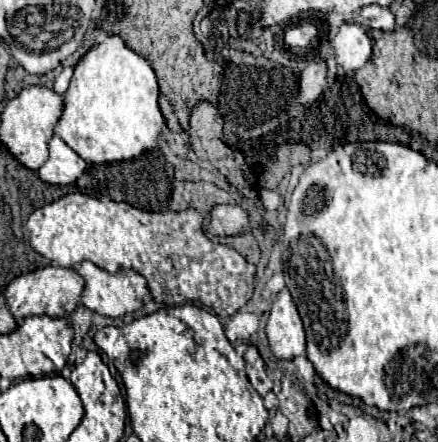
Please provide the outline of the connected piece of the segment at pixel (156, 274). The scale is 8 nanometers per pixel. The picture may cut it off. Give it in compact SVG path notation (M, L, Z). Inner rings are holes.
M71 193L41 209L35 209L27 219L27 229L31 247L39 255L47 257L53 265L77 267L81 261L91 261L109 273L115 273L119 269L135 269L147 279L151 295L157 303L163 305L201 303L211 311L215 311L219 317L231 317L253 295L255 265L247 263L233 247L213 241L203 231L203 223L205 219L197 209L185 209L181 213L175 211L151 213L135 209L129 203L99 201L83 193Z

